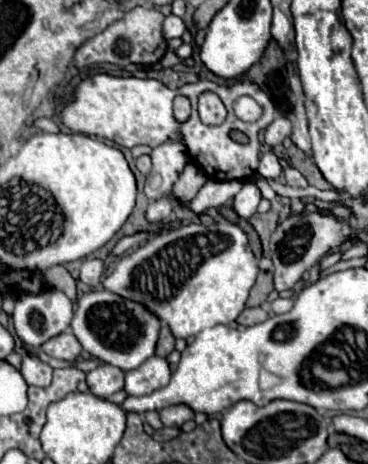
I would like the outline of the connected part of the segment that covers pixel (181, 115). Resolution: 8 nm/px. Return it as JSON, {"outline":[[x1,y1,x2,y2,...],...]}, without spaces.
{"outline":[[184,96,174,98,174,118,176,122,186,122,190,118,190,102]]}

